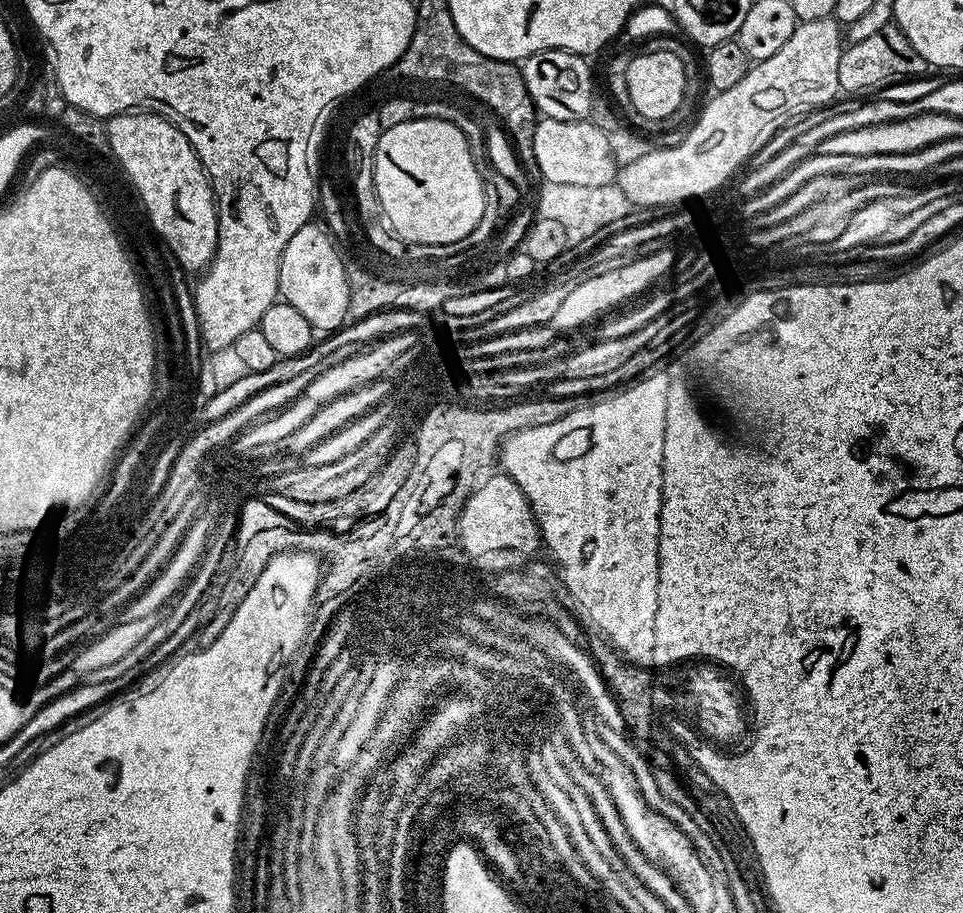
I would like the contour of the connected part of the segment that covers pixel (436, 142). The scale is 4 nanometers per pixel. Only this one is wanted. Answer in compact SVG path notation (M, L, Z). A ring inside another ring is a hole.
M411 120L385 128L375 159L379 211L391 231L411 244L459 245L484 214L484 181L476 168L478 161L468 149L468 139L449 120Z

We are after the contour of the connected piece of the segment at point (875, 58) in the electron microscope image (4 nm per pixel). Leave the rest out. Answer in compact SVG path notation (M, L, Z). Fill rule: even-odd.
M890 23L882 30L877 30L870 38L866 38L857 44L848 44L841 51L840 61L838 62L840 92L844 94L860 94L856 92L876 94L879 93L876 92L879 88L884 88L887 84L894 83L895 80L904 80L907 76L920 76L924 71L929 71L929 68L926 58L922 58L922 54L918 54L918 50L914 50L914 46L910 46L910 38L906 38L906 34L902 34L902 30L896 27L895 23Z

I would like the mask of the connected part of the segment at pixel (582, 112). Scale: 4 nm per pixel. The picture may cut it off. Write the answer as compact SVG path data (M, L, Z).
M551 48L545 52L535 52L523 61L522 71L524 81L530 90L530 98L536 103L537 113L549 120L588 120L591 114L591 100L594 97L592 91L592 72L583 55L574 52L563 52L557 48Z

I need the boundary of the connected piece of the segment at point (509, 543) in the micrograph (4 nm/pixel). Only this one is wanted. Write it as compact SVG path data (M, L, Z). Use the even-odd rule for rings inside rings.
M497 474L485 484L480 482L473 487L458 517L458 543L472 557L484 556L487 552L532 552L541 547L542 537L536 515L522 490L509 476Z

